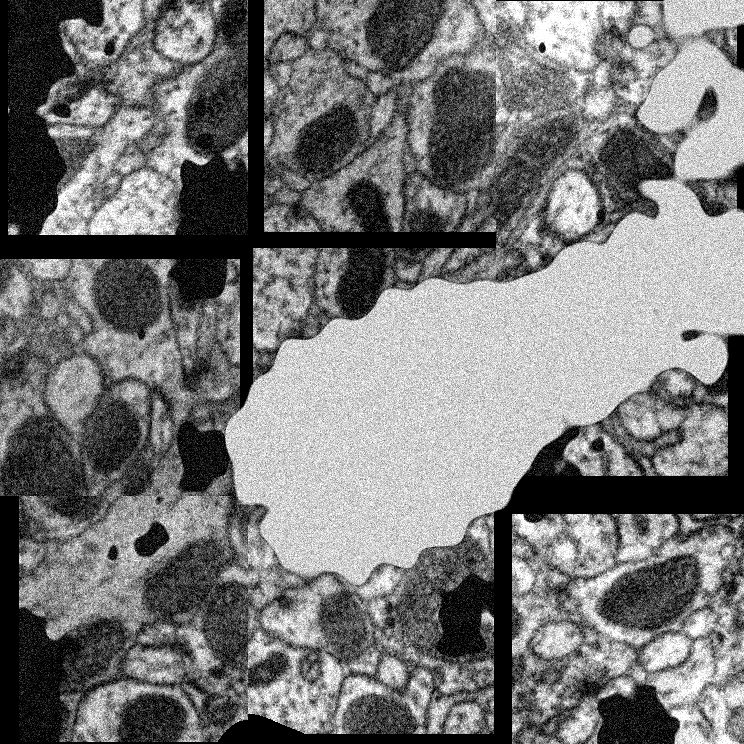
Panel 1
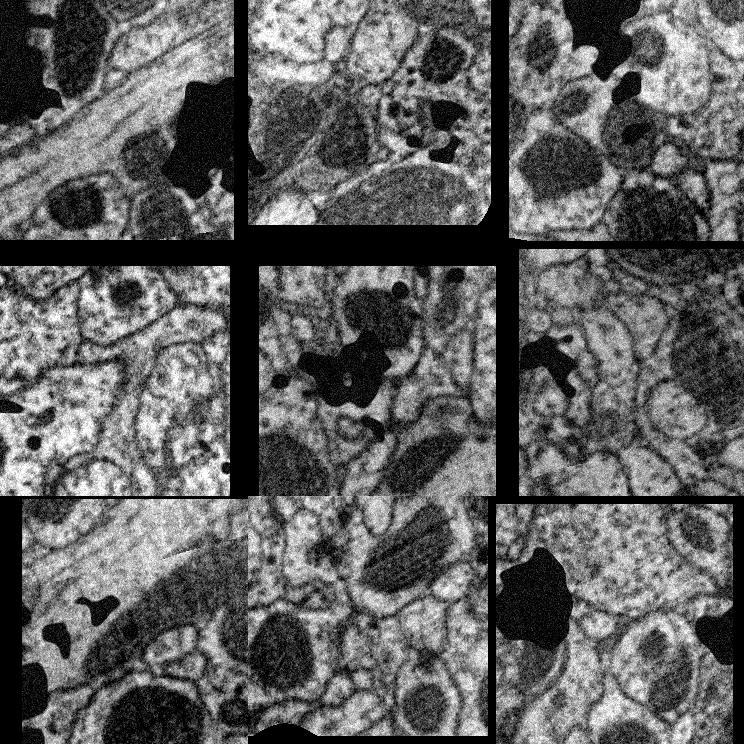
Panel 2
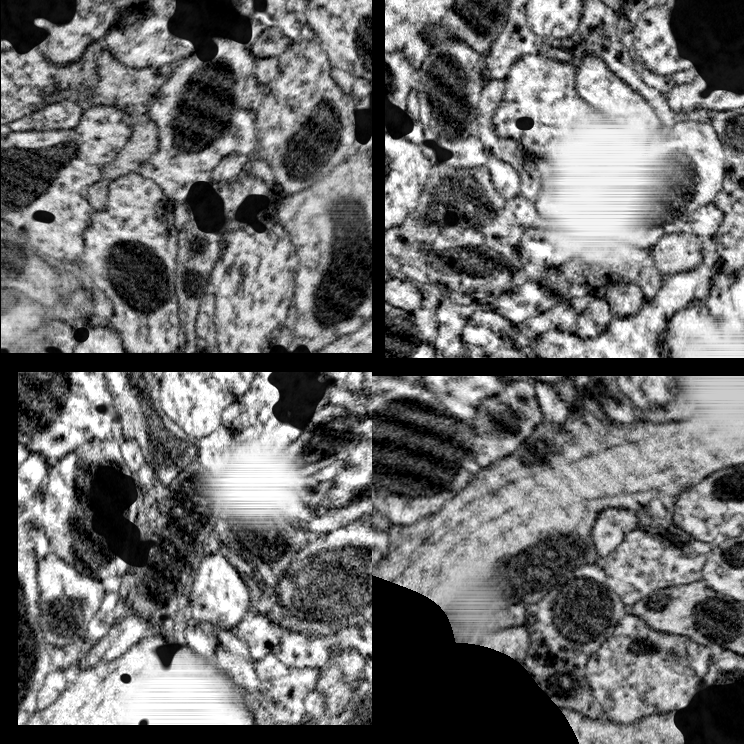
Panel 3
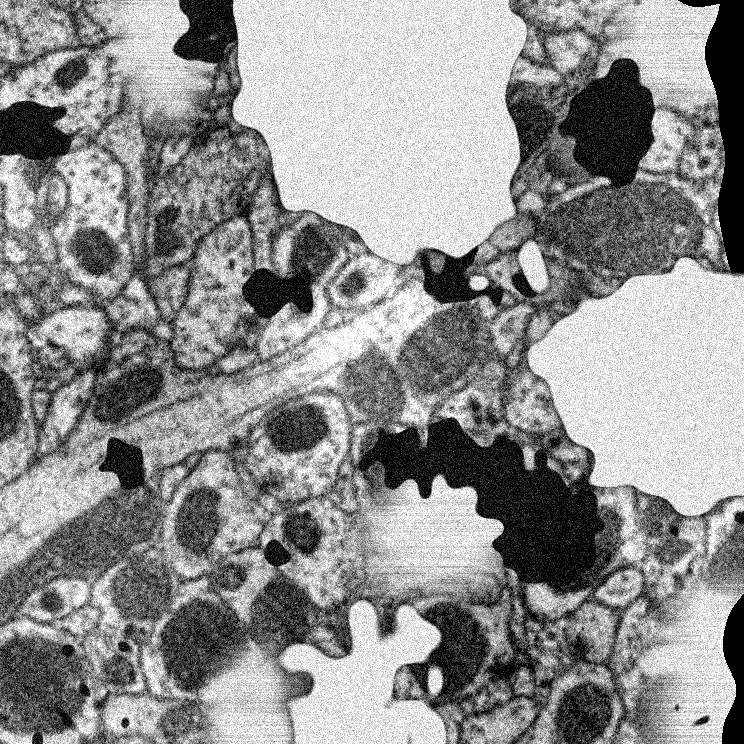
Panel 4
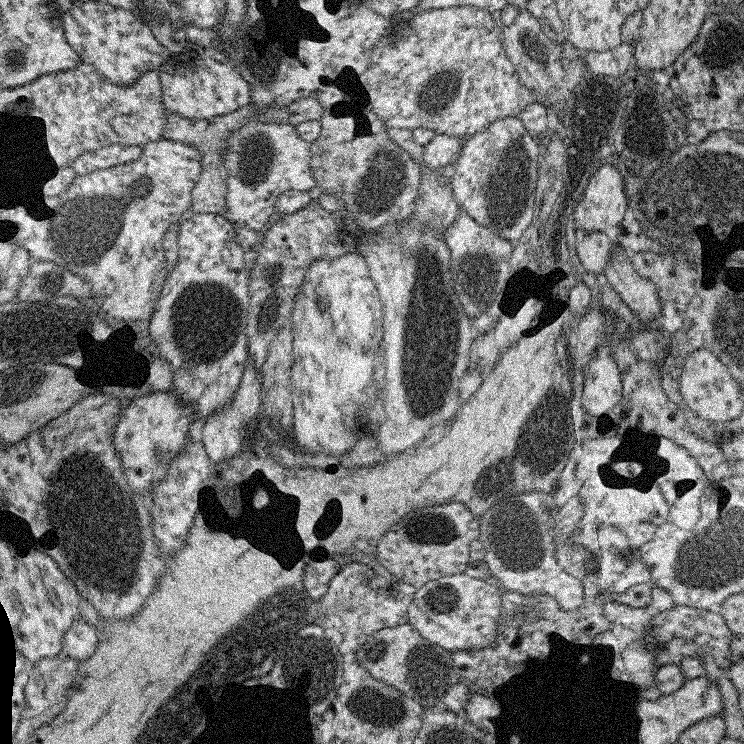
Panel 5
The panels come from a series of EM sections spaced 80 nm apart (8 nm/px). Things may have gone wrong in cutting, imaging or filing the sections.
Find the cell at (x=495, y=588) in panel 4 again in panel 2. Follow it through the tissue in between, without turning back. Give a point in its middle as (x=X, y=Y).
(x=727, y=128)

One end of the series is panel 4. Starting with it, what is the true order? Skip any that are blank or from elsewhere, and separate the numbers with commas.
4, 2, 5, 3, 1

